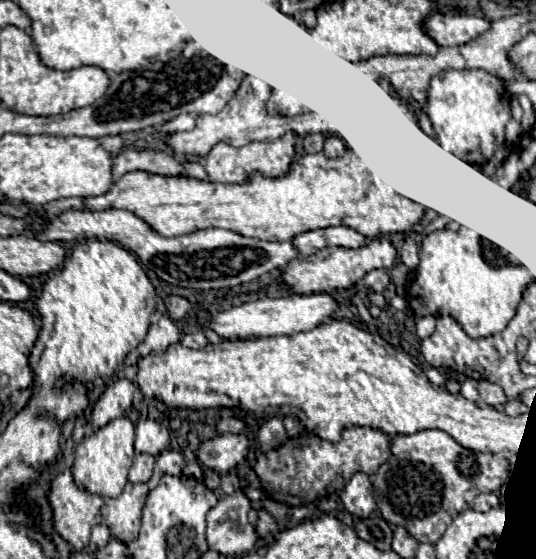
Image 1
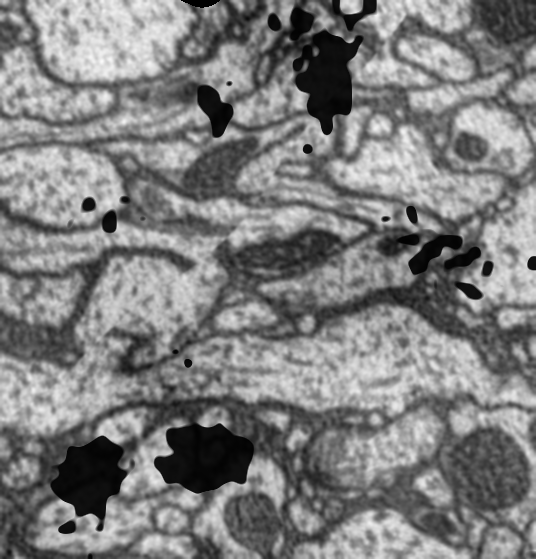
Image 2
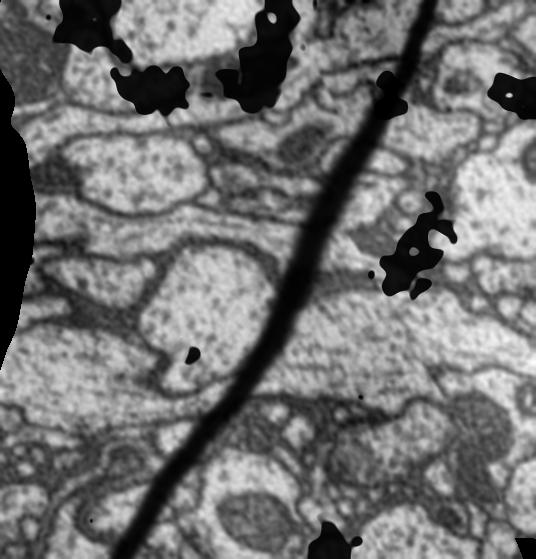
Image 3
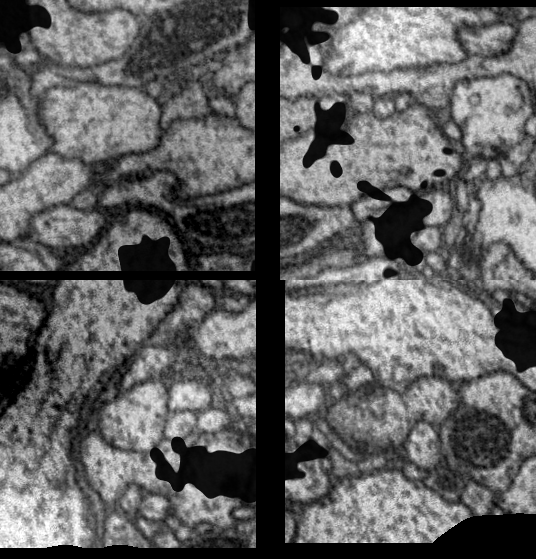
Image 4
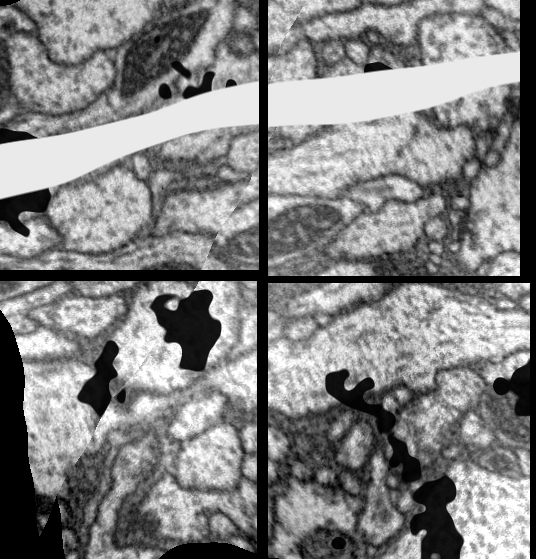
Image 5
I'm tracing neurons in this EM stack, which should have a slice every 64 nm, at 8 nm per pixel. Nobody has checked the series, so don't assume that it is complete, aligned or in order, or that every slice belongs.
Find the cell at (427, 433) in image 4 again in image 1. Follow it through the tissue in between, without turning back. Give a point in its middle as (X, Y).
(358, 498)

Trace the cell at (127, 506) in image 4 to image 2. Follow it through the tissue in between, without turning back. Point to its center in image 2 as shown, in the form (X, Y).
(171, 520)

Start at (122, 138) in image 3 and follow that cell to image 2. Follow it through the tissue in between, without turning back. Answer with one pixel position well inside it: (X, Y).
(57, 185)

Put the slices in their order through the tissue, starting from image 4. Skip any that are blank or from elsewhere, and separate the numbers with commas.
4, 1, 5, 3, 2

